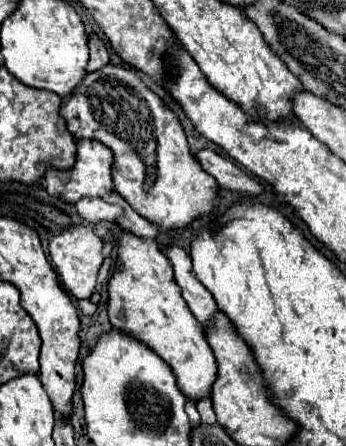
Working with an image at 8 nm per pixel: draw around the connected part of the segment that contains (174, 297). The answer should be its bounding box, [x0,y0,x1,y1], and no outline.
[108,233,216,401]

